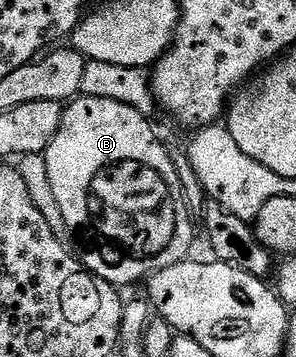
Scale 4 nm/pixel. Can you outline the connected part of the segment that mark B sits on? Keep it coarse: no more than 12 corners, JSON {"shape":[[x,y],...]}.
{"shape":[[79,95],[44,154],[82,266],[123,287],[191,256],[151,118]]}

